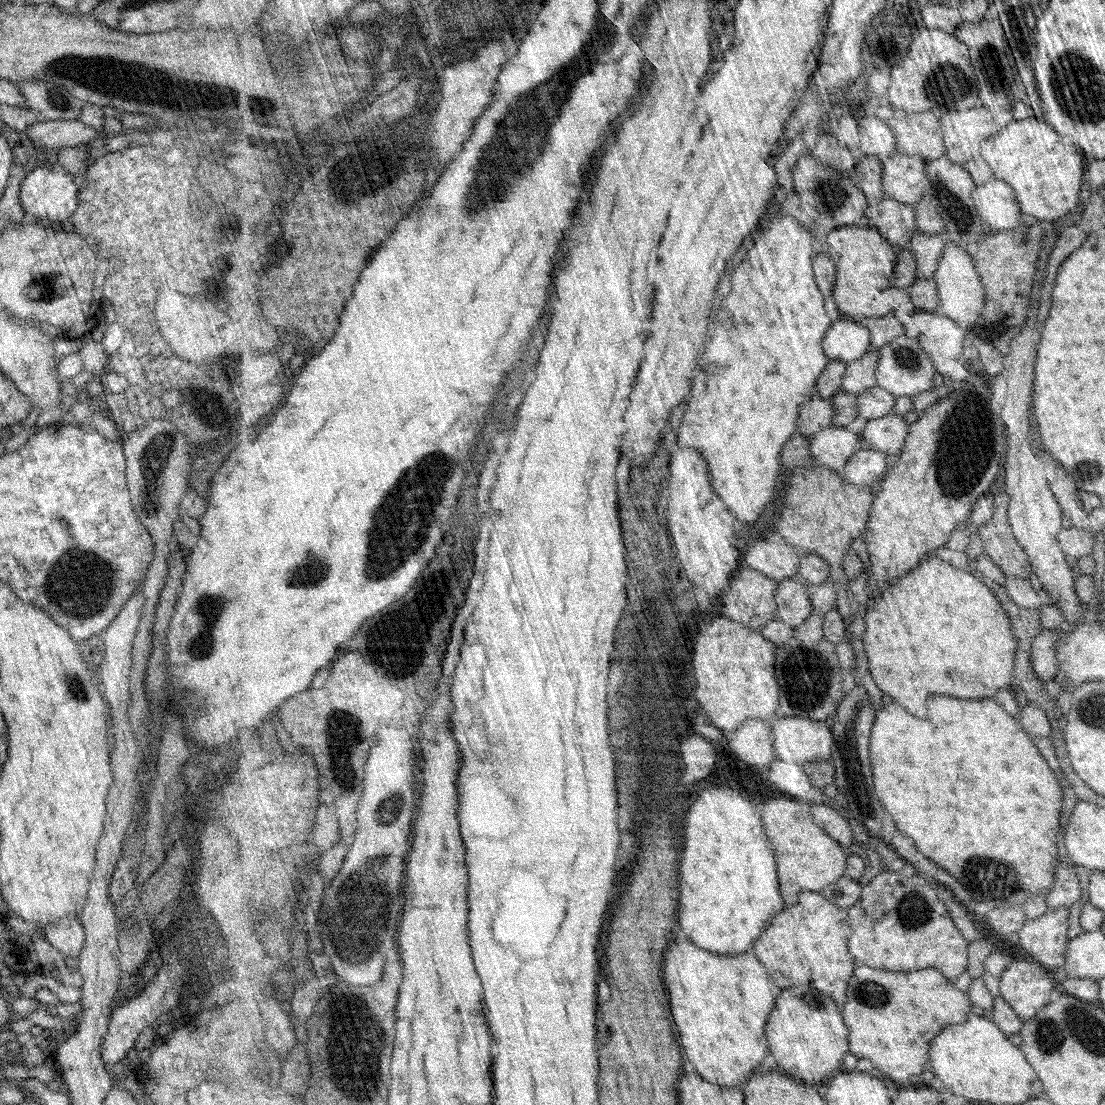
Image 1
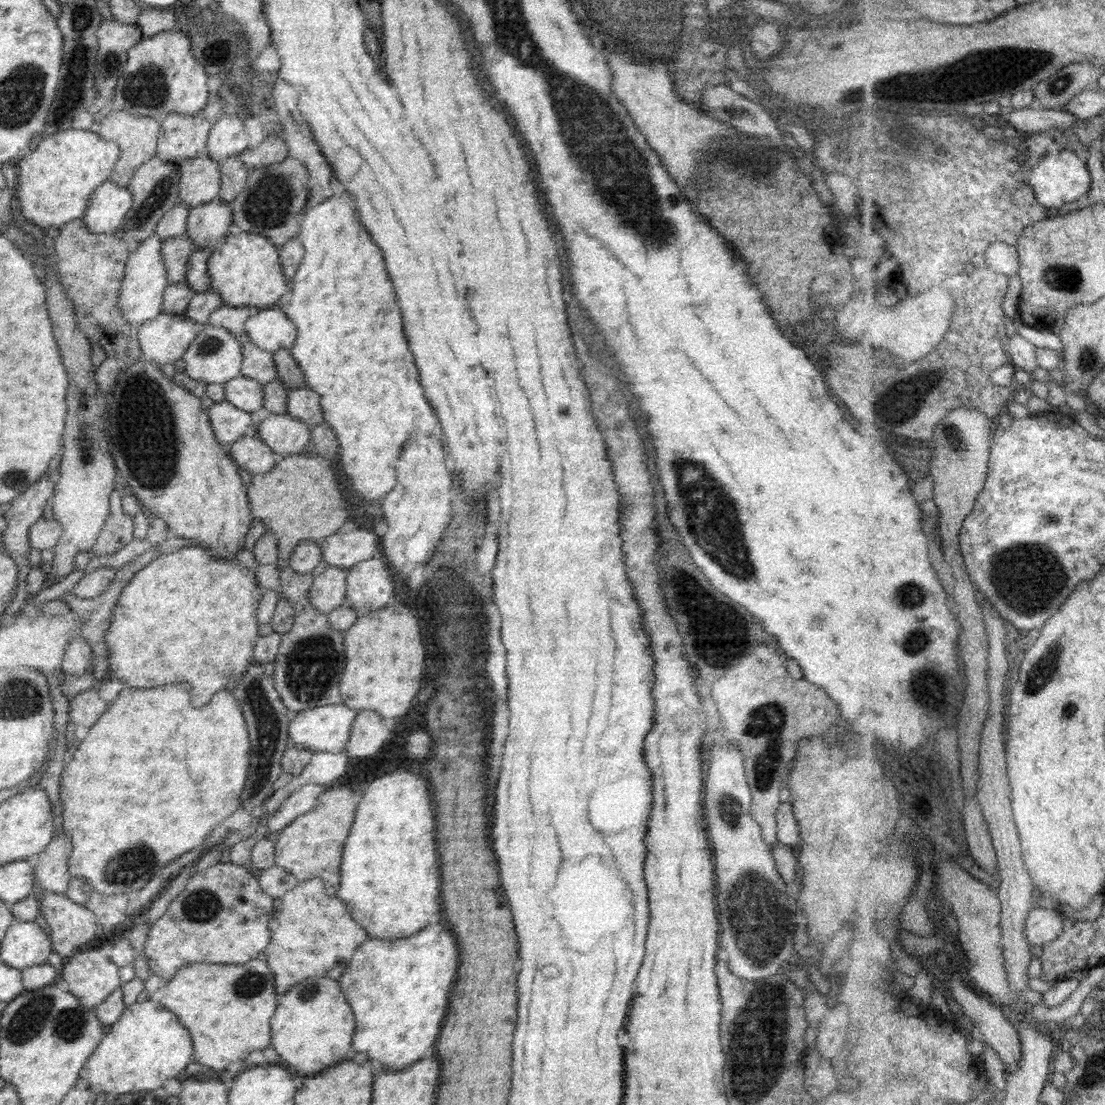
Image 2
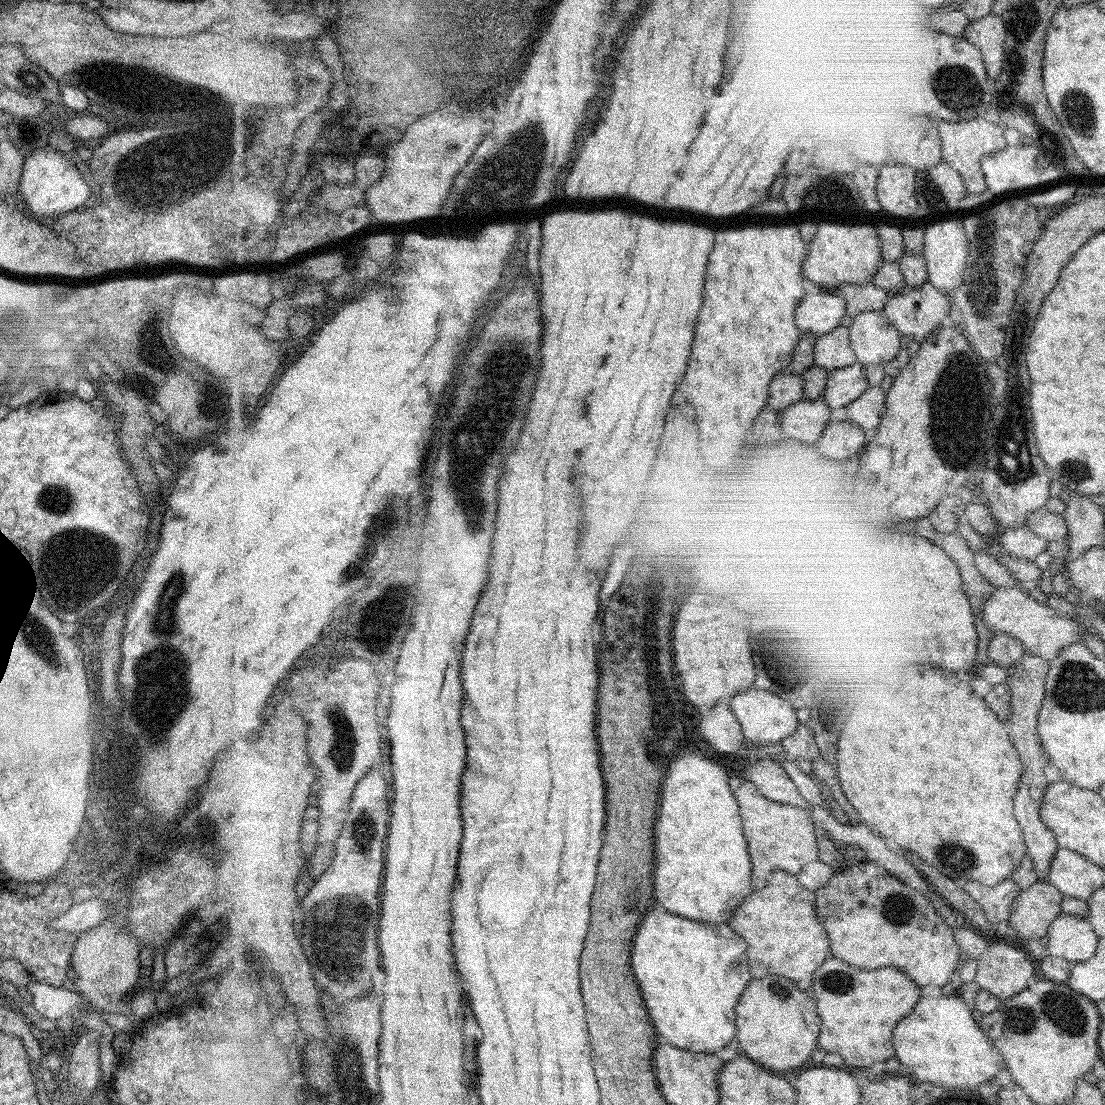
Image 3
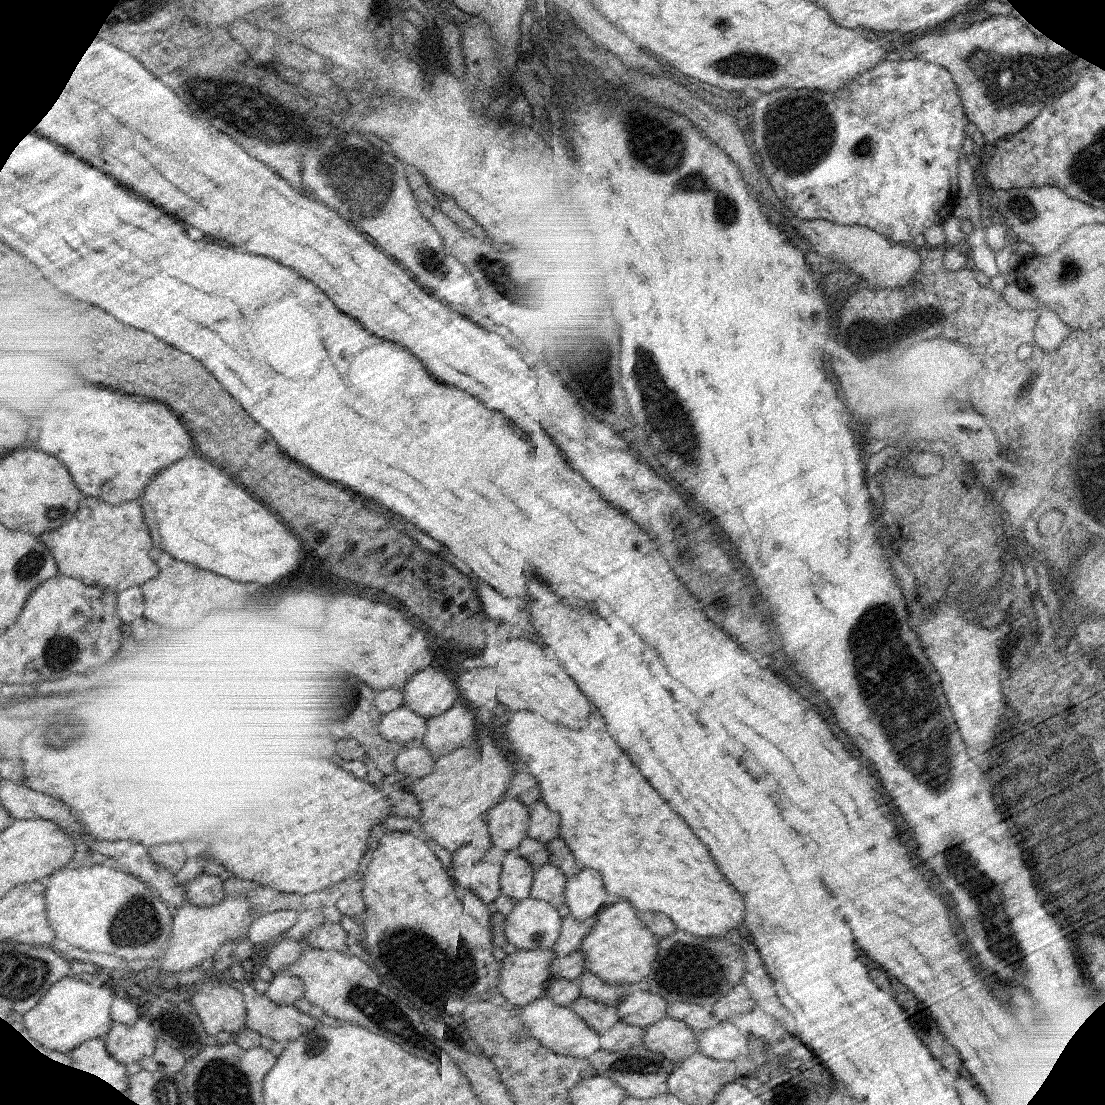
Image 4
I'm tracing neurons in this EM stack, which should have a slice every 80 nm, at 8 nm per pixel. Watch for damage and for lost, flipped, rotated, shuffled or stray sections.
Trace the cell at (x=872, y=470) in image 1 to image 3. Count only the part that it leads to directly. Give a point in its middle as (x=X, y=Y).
(x=843, y=440)

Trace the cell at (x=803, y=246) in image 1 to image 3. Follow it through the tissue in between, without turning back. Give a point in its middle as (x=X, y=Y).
(x=750, y=330)

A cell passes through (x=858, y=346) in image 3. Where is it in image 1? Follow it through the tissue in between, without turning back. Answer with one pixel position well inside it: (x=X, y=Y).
(x=905, y=369)

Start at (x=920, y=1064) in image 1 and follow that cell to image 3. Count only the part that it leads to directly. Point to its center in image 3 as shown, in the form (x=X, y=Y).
(x=860, y=1009)

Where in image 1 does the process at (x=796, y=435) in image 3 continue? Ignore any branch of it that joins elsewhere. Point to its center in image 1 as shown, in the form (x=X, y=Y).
(x=834, y=447)

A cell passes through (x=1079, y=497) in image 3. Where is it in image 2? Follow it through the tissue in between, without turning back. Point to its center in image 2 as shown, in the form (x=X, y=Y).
(x=26, y=509)

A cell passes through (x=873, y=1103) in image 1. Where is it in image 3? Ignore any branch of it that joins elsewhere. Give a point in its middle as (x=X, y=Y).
(x=824, y=1094)

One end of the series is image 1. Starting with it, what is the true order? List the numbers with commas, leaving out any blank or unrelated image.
1, 2, 4, 3

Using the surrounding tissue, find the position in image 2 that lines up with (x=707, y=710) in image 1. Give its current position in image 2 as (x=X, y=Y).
(x=405, y=701)

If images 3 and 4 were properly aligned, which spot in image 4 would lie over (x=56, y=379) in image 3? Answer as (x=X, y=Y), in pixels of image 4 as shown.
(x=962, y=219)

